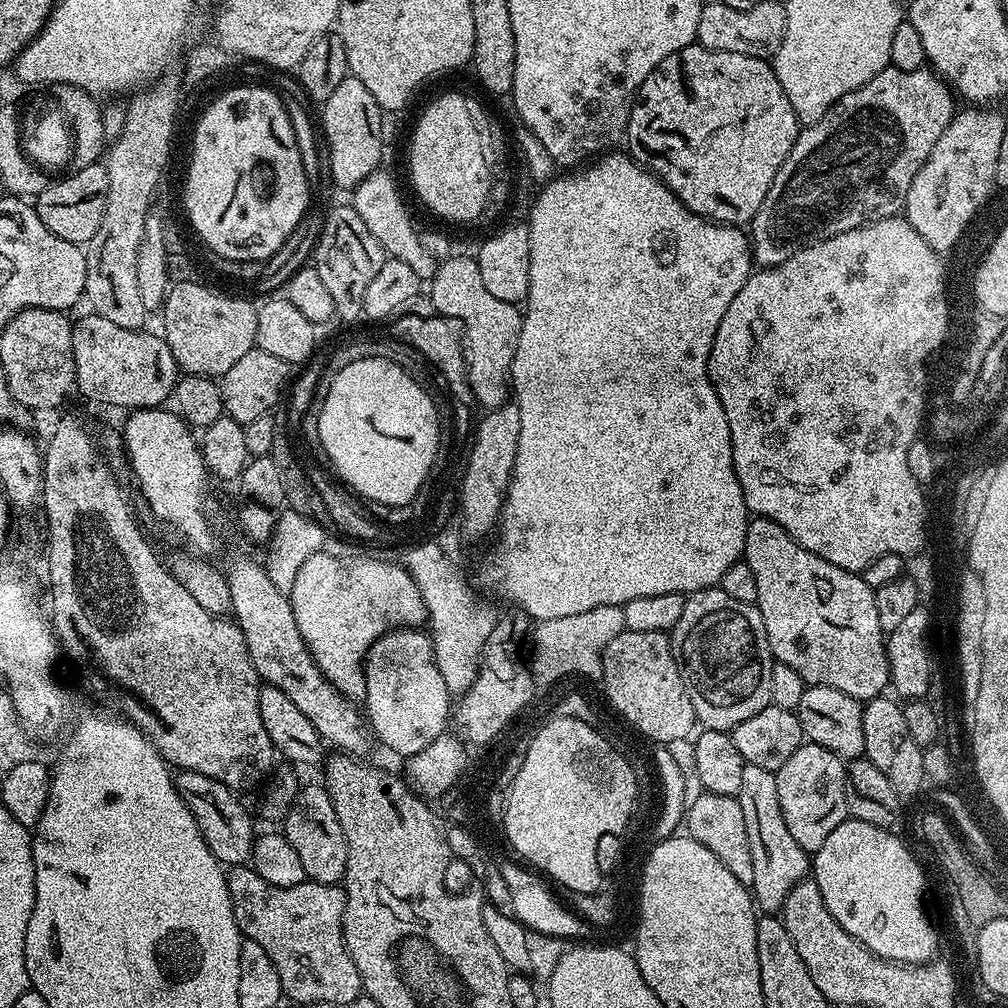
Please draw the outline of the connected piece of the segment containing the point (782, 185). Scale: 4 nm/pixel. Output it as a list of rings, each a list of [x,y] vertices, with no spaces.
[[[889,66],[858,90],[847,92],[818,122],[801,127],[796,135],[786,162],[782,162],[750,225],[753,261],[760,266],[781,264],[797,248],[897,215],[918,170],[930,158],[934,142],[942,138],[942,130],[950,126],[957,111],[958,100],[948,81],[928,66],[913,72]]]

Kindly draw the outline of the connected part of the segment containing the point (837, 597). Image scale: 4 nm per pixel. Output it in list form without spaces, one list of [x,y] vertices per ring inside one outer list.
[[[765,516],[749,519],[742,559],[754,570],[754,586],[758,590],[755,605],[764,619],[775,663],[791,666],[797,674],[802,674],[805,685],[830,686],[861,702],[875,700],[889,687],[886,634],[878,622],[875,591],[866,586],[863,575],[842,570],[806,550],[778,522]]]

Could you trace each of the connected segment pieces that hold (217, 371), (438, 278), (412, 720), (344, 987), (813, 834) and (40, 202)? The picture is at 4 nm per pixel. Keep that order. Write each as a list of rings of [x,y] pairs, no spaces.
[[[172,284],[164,297],[162,335],[170,346],[170,354],[174,354],[177,369],[189,376],[223,378],[242,354],[256,347],[257,311],[255,303],[223,296],[208,284]]]
[[[453,254],[437,267],[434,278],[430,282],[430,295],[435,311],[441,316],[453,318],[465,327],[467,375],[470,390],[473,391],[476,404],[484,410],[501,408],[510,400],[510,377],[514,350],[518,350],[518,338],[524,321],[521,309],[510,302],[502,302],[502,298],[494,298],[490,290],[482,282],[482,270],[478,270],[478,262],[471,255]]]
[[[398,628],[379,636],[372,644],[364,662],[364,677],[366,678],[366,694],[363,703],[368,704],[366,720],[371,731],[389,748],[403,758],[416,756],[426,746],[430,746],[449,727],[450,700],[442,694],[440,673],[433,670],[432,638],[427,631],[416,628]]]
[[[232,866],[227,869],[230,906],[240,927],[241,937],[253,940],[270,954],[274,970],[282,982],[282,990],[287,999],[296,1004],[330,1003],[346,1006],[362,994],[360,971],[354,966],[354,958],[344,945],[344,889],[340,884],[313,884],[305,882],[289,888],[269,888],[266,878],[258,875],[251,866]]]
[[[805,742],[783,766],[776,771],[778,782],[778,806],[782,806],[782,818],[786,818],[786,830],[802,850],[815,854],[830,838],[830,833],[848,814],[848,777],[845,761],[839,760],[830,750]]]
[[[103,163],[90,164],[51,184],[35,197],[34,207],[38,218],[58,238],[66,238],[66,242],[87,245],[94,234],[98,234],[98,226],[102,226],[102,214],[106,210],[106,194],[108,193],[108,170]]]

